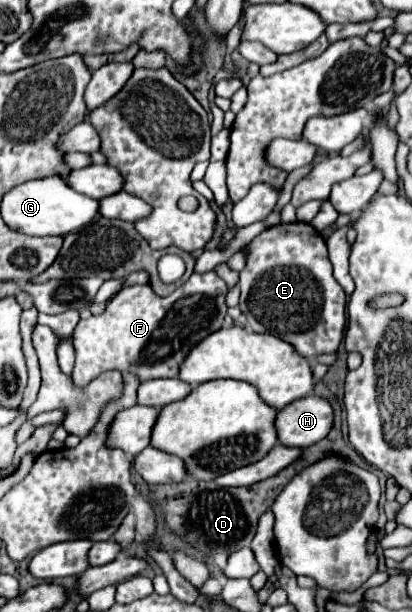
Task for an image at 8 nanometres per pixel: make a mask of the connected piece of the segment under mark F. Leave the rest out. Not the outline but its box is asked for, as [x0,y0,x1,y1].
[72,271,228,387]

